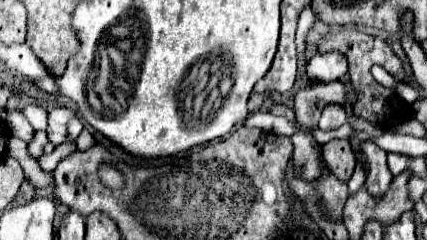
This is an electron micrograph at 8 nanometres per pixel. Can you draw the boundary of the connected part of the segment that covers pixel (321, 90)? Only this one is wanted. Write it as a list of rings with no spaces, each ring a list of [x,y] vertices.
[[[338,80],[330,84],[312,84],[312,86],[300,88],[294,94],[296,120],[306,128],[318,126],[322,108],[328,104],[342,104],[344,98],[346,98],[346,88]]]

